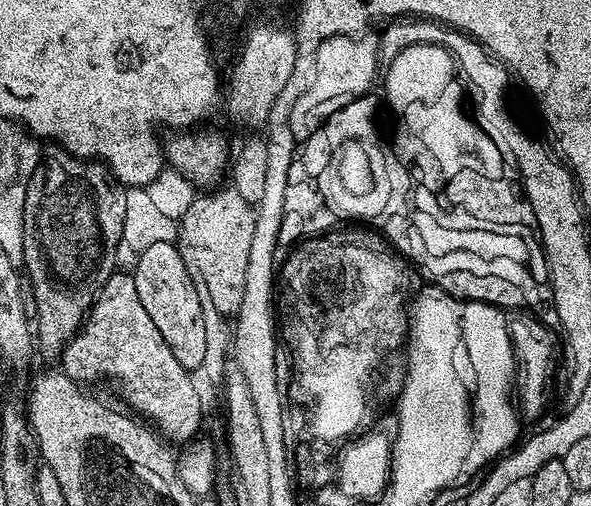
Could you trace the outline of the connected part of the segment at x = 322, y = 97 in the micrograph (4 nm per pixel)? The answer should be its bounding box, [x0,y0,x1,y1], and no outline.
[290,33,379,143]

